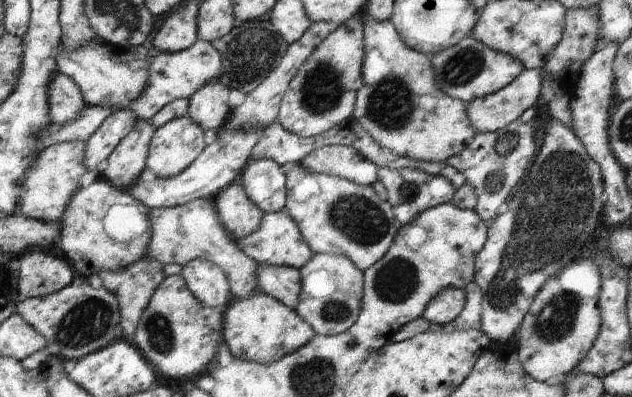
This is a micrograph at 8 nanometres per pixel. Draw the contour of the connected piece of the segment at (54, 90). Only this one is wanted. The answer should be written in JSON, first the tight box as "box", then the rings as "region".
{"box":[49,72,87,124],"region":[[[60,72],[53,74],[49,82],[49,116],[57,124],[67,124],[87,106],[83,94],[69,76]]]}

